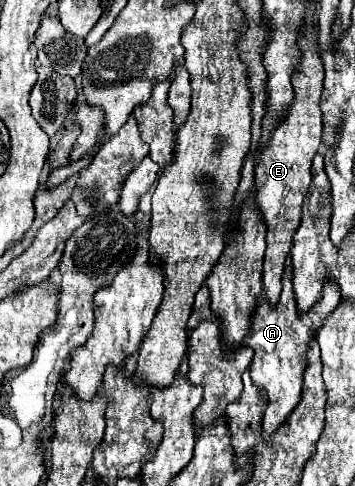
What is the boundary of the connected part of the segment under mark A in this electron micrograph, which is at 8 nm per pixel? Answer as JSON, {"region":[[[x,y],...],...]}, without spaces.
{"region":[[[286,267],[286,289],[280,295],[280,303],[276,309],[270,309],[266,305],[266,299],[258,301],[258,309],[254,311],[252,329],[248,331],[242,341],[242,345],[252,347],[254,355],[250,363],[250,375],[258,389],[266,391],[268,397],[268,409],[262,417],[262,439],[268,439],[280,425],[286,423],[294,407],[300,403],[302,397],[302,383],[304,383],[304,371],[306,371],[306,353],[310,349],[312,337],[322,327],[324,319],[334,313],[338,307],[338,289],[326,289],[322,301],[310,309],[306,317],[298,317],[294,313],[294,291],[290,289],[290,267]]]}

